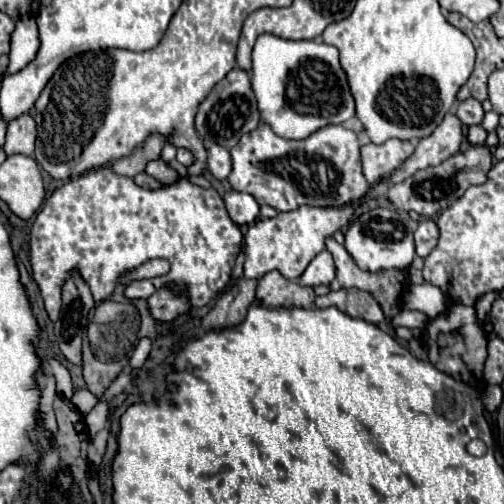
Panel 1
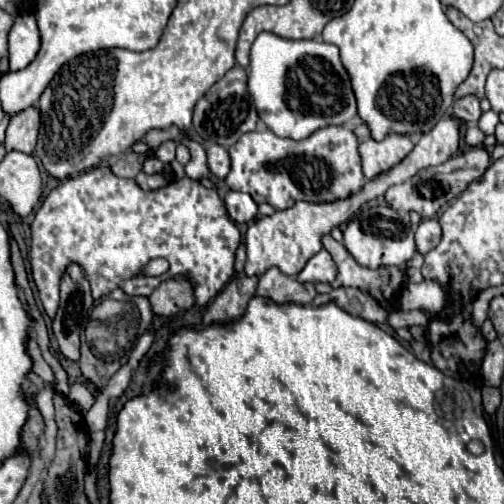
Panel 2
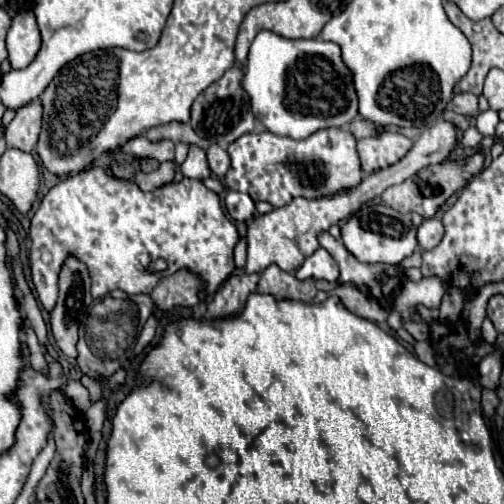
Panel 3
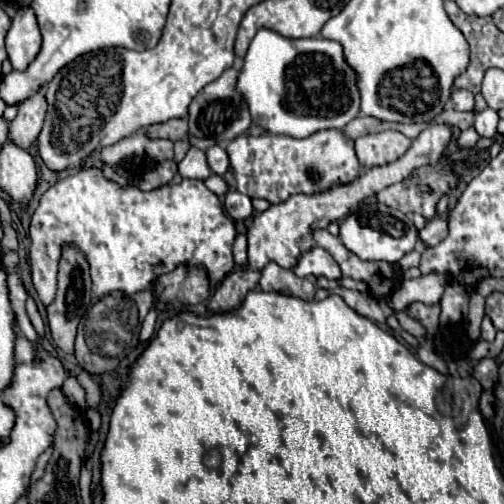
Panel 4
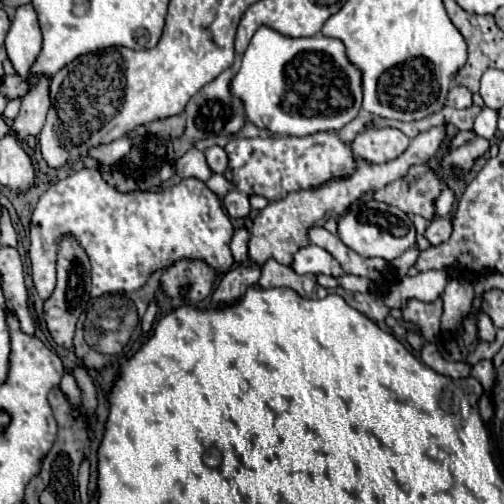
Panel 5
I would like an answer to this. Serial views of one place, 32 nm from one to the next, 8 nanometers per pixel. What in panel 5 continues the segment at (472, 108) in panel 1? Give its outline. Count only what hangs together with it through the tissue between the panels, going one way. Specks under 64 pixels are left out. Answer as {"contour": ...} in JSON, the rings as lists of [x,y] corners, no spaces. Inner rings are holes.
{"contour":[[[452,86],[448,92],[448,104],[454,108],[468,108],[472,106],[472,94],[464,86]]]}

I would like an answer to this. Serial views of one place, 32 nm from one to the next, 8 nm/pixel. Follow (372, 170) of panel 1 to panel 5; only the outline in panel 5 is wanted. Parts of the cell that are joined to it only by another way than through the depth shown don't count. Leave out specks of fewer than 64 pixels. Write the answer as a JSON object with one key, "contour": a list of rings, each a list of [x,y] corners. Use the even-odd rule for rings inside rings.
{"contour":[[[366,126],[352,142],[352,150],[356,156],[368,162],[388,162],[400,156],[404,148],[408,148],[410,138],[396,128],[374,128]]]}

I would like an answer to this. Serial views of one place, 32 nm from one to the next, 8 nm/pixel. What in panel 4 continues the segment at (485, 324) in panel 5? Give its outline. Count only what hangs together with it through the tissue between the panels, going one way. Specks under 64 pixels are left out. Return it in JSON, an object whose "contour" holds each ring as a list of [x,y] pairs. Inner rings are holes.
{"contour":[[[484,316],[484,318],[482,318],[482,326],[480,326],[480,338],[492,342],[494,336],[496,336],[496,328],[494,328],[494,324],[492,324],[492,320],[490,320],[488,316]]]}

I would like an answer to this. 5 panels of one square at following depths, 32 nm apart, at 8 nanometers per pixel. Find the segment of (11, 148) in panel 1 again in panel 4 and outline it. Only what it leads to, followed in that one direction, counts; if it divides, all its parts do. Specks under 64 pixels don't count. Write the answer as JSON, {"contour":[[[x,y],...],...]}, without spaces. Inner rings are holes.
{"contour":[[[38,90],[36,94],[28,96],[20,108],[18,108],[18,116],[10,122],[10,134],[8,138],[14,140],[20,148],[30,148],[44,124],[44,116],[46,116],[46,98],[44,92]]]}

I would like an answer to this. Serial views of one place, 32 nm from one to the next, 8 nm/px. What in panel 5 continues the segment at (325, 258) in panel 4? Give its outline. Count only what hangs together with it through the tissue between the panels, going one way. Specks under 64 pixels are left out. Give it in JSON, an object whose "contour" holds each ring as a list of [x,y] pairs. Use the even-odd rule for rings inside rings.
{"contour":[[[308,244],[298,248],[298,252],[294,254],[294,262],[292,268],[296,274],[330,274],[330,276],[344,276],[344,270],[340,266],[340,262],[326,252],[324,248],[316,246],[316,244]]]}

